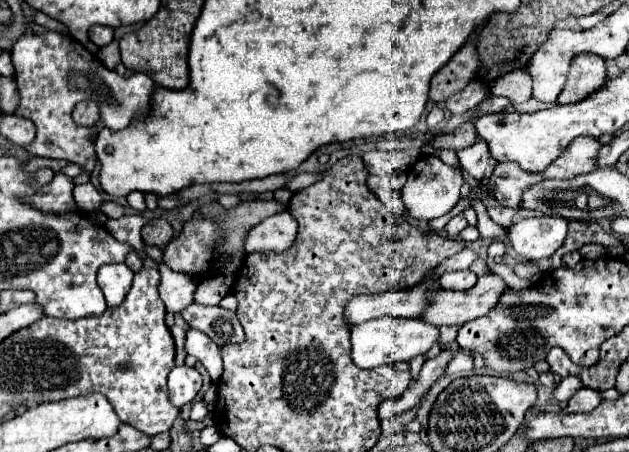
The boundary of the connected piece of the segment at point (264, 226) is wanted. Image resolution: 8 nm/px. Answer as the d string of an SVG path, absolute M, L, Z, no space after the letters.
M288 210L278 212L250 228L244 240L244 252L256 254L256 252L286 252L298 232L298 222L290 216Z

